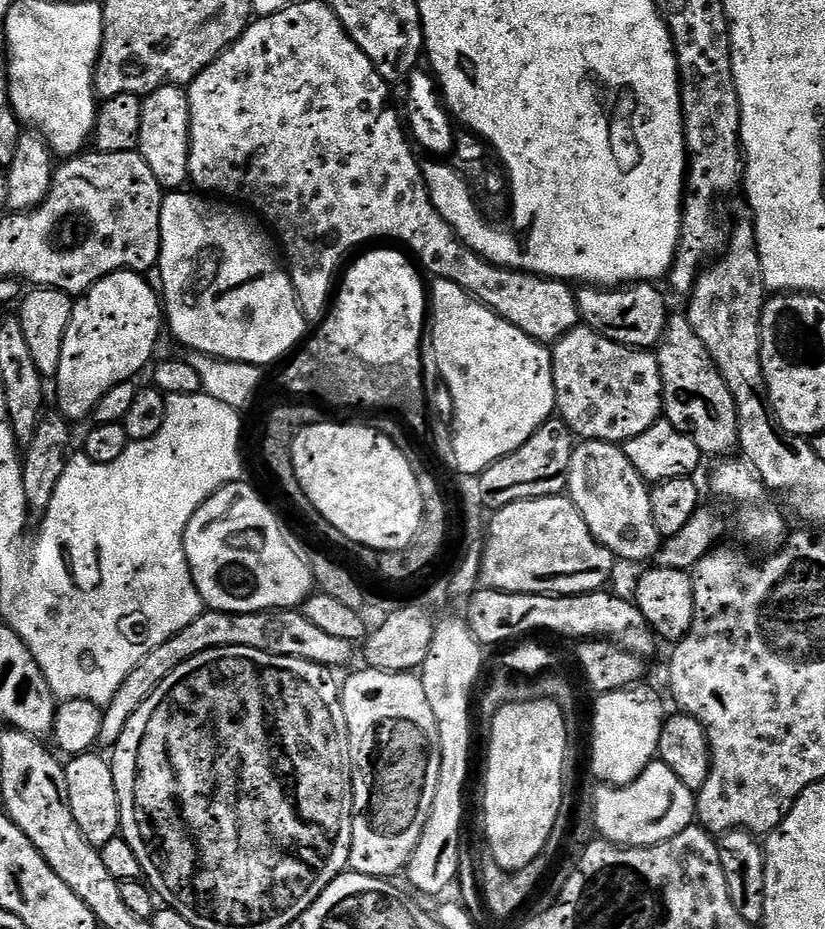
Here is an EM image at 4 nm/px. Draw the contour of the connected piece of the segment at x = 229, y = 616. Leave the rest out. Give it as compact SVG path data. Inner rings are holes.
M274 608L271 612L205 610L198 618L194 618L194 622L190 622L190 626L178 630L178 634L174 634L174 638L162 642L162 646L154 646L154 650L150 650L150 654L146 654L146 658L142 658L142 662L138 662L138 666L129 674L126 682L122 682L122 686L118 686L118 694L114 694L112 701L104 708L100 744L103 747L106 746L105 749L108 750L115 748L118 738L122 738L122 730L126 730L126 722L130 722L130 718L134 718L138 706L142 706L142 702L146 702L146 698L150 698L150 694L154 694L154 690L158 690L158 686L162 686L162 682L166 682L166 678L170 678L170 674L174 670L178 670L178 666L182 666L182 662L190 662L190 658L198 658L198 654L206 654L206 650L229 648L230 646L246 646L250 650L262 650L266 654L274 654L282 658L302 658L306 662L314 662L333 670L339 670L343 664L351 662L352 648L354 648L353 641L346 638L333 638L330 634L318 630L318 626L314 626L310 622L310 618L306 618L303 611L300 610L290 608Z

